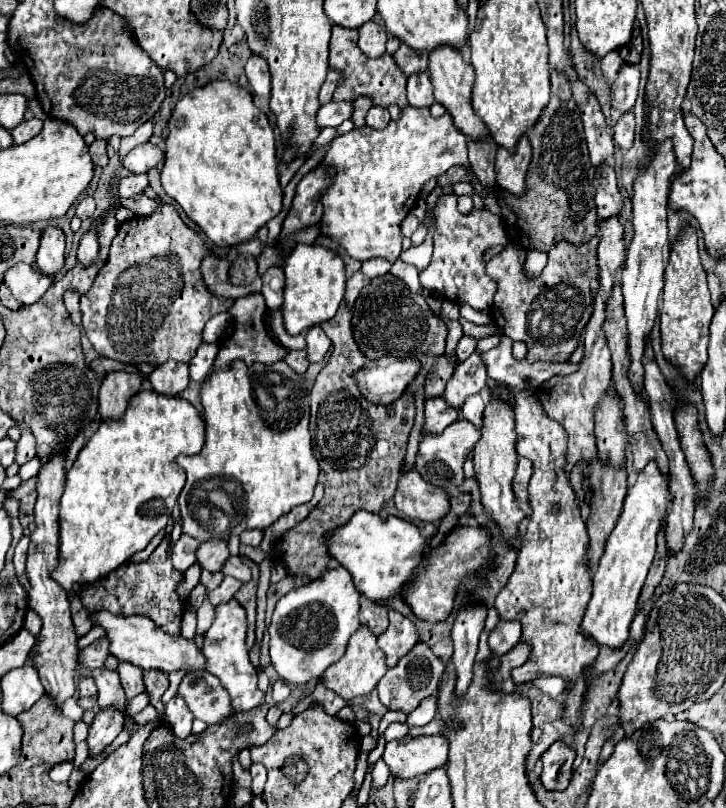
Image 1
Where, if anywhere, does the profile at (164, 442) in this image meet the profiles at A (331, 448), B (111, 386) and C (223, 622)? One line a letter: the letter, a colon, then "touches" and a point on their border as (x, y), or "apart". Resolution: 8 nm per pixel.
A: apart
B: touches (125, 409)
C: apart

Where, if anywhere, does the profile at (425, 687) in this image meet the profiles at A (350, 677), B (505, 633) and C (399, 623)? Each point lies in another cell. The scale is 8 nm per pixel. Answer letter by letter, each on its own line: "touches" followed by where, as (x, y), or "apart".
A: touches (381, 678)
B: apart
C: touches (405, 654)

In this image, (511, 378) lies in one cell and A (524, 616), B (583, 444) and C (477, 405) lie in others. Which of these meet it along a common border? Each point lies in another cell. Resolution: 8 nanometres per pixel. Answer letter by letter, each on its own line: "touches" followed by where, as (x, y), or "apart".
A: touches (517, 388)
B: touches (556, 375)
C: apart

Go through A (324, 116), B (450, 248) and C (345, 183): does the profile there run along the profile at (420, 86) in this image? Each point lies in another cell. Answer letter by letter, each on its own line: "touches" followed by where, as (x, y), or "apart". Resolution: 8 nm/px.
A: apart
B: apart
C: touches (417, 107)

